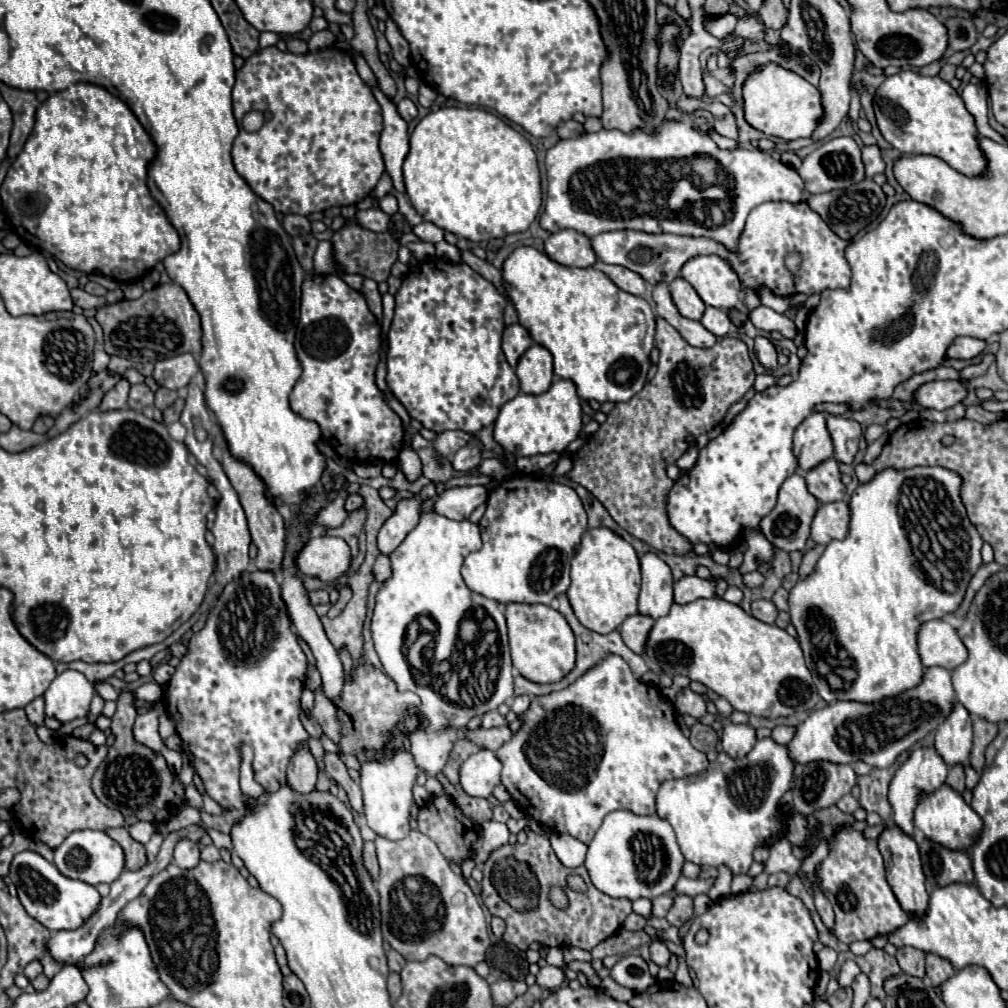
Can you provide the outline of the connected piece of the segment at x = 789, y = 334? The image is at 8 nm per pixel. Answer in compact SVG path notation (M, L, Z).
M757 306L755 310L749 312L749 318L759 330L767 330L767 332L779 330L785 338L795 338L795 334L797 334L795 324L793 324L791 318L787 318L785 314L775 312L767 306Z

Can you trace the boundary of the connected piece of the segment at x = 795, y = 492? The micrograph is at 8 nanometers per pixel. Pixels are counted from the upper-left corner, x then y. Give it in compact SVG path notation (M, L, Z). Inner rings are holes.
M795 472L793 476L789 476L781 490L779 490L779 500L777 500L777 506L771 510L769 516L763 518L763 524L761 524L761 532L767 536L767 540L771 544L775 544L775 548L779 550L787 550L787 552L793 552L793 550L803 550L805 548L805 542L809 538L809 526L811 526L811 520L815 516L819 508L819 500L807 490L807 484L805 484L805 478Z

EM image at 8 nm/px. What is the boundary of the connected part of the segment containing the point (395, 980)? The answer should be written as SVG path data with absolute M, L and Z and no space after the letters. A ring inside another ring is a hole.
M391 972L391 974L389 974L387 986L389 986L389 996L391 996L391 1000L395 1002L395 1000L401 996L401 978L399 978L397 972Z

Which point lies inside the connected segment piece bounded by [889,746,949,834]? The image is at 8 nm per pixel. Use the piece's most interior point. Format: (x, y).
(925, 770)

